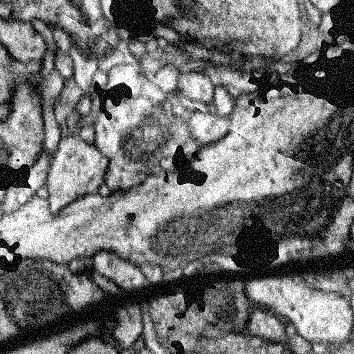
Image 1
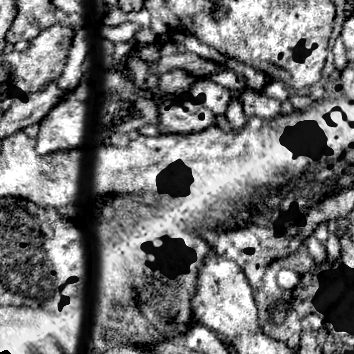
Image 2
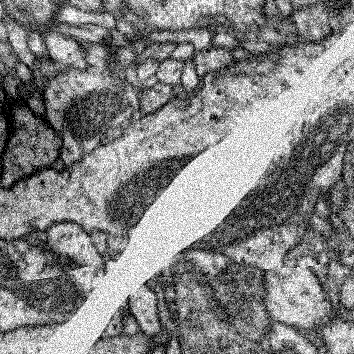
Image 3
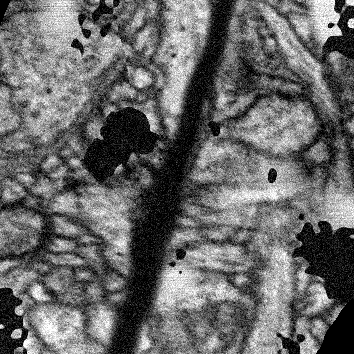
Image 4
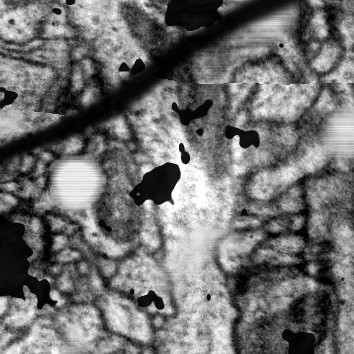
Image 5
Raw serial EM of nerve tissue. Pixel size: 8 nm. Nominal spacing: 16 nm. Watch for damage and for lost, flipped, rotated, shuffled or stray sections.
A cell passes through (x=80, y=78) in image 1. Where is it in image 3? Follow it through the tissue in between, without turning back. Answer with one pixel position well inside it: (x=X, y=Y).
(x=16, y=32)

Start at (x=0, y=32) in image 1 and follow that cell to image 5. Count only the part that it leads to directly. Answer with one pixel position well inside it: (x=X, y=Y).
(x=24, y=309)

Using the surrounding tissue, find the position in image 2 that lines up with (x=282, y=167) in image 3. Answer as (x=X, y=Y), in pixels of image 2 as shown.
(x=291, y=177)

